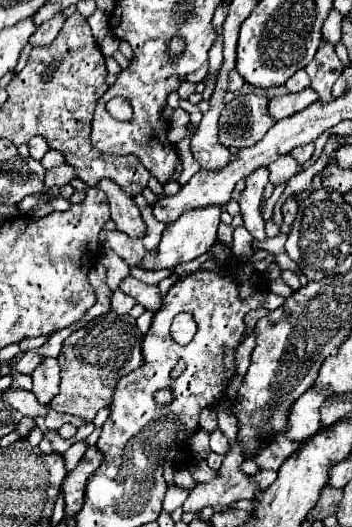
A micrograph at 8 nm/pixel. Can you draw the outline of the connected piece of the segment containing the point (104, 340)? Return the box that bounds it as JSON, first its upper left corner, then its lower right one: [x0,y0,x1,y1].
[51,311,141,419]

